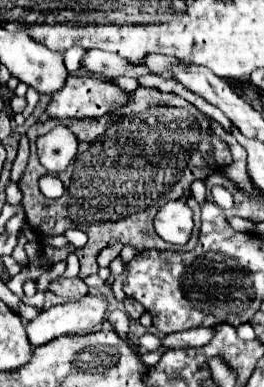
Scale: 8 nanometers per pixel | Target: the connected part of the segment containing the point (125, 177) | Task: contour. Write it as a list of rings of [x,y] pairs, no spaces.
[[[139,87],[131,93],[131,101],[121,111],[125,111],[123,119],[107,115],[101,119],[77,119],[67,123],[77,137],[79,149],[67,171],[57,173],[65,185],[63,197],[47,199],[39,191],[37,179],[45,173],[37,173],[35,155],[17,183],[23,191],[21,205],[25,209],[25,219],[41,239],[61,235],[75,227],[89,235],[89,243],[83,249],[71,247],[69,251],[63,251],[63,247],[43,245],[43,257],[49,263],[65,261],[69,253],[75,253],[81,263],[81,279],[97,273],[97,255],[109,241],[121,241],[137,251],[191,251],[199,237],[197,227],[193,229],[189,243],[179,247],[165,243],[155,233],[153,219],[167,201],[179,199],[195,179],[207,179],[211,175],[211,167],[207,165],[213,165],[215,161],[223,165],[231,163],[229,147],[225,145],[223,149],[223,143],[207,131],[207,117],[179,95]]]

